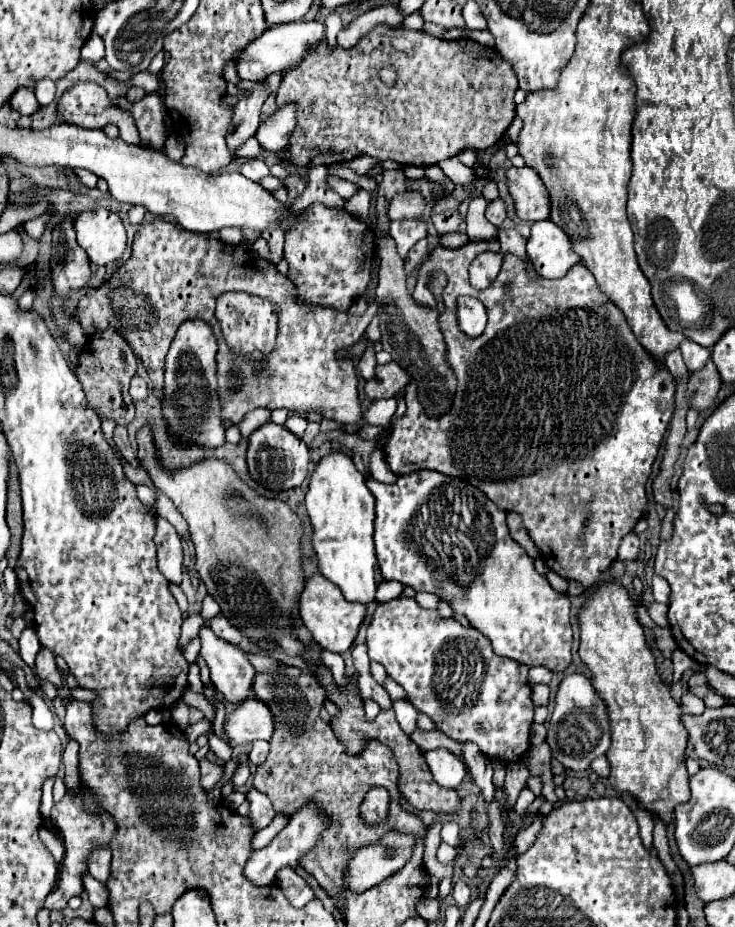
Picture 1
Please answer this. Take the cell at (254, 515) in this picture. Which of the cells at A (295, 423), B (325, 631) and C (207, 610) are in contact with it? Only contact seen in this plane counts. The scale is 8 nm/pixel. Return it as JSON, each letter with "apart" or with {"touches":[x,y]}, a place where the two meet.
{"A":"apart","B":{"touches":[300,595]},"C":{"touches":[216,601]}}

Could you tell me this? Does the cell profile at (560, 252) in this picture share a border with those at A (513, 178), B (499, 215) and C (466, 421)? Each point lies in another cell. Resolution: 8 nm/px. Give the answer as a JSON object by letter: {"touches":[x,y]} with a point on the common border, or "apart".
{"A":{"touches":[538,220]},"B":"apart","C":{"touches":[561,276]}}

